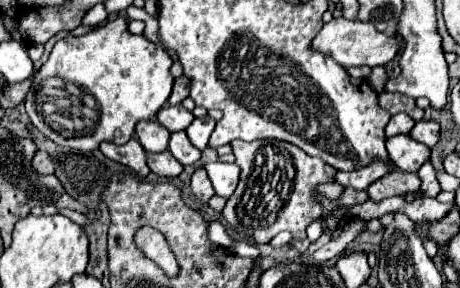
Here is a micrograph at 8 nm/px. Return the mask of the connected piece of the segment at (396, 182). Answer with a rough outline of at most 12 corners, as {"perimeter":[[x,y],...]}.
{"perimeter":[[391,172],[367,188],[373,202],[415,194],[417,174]]}

